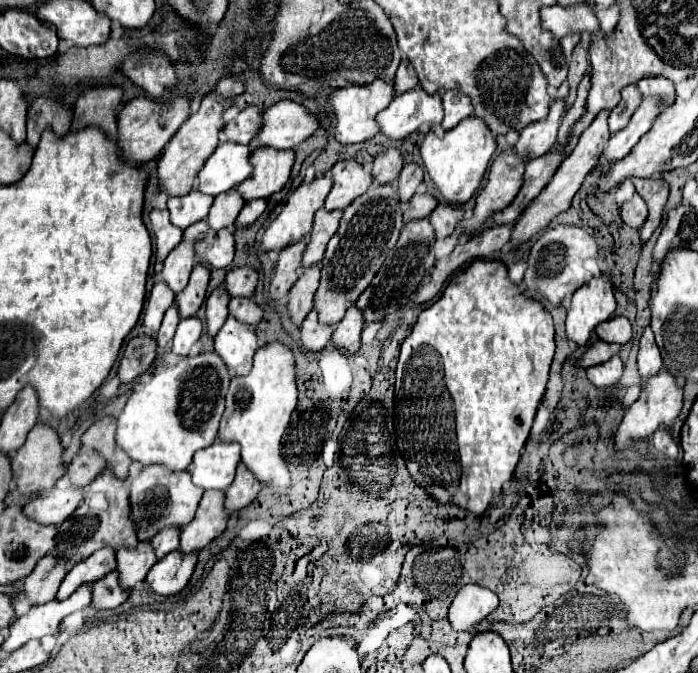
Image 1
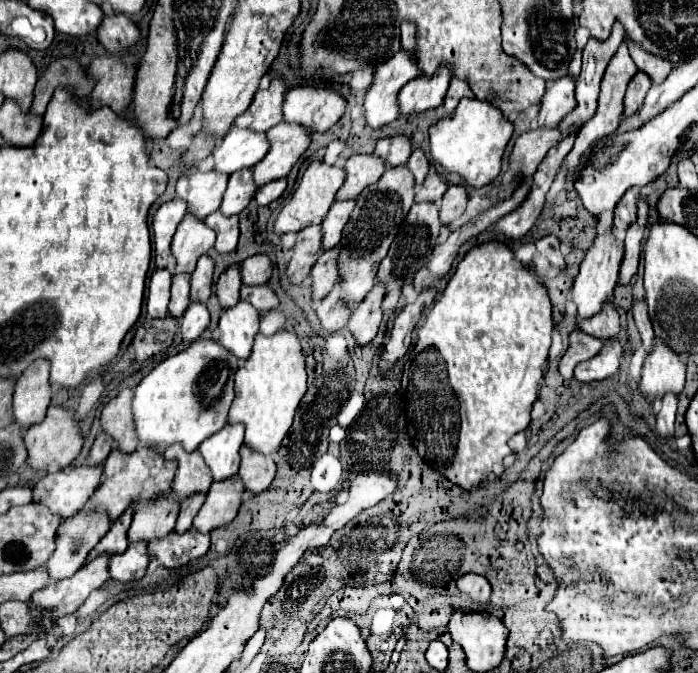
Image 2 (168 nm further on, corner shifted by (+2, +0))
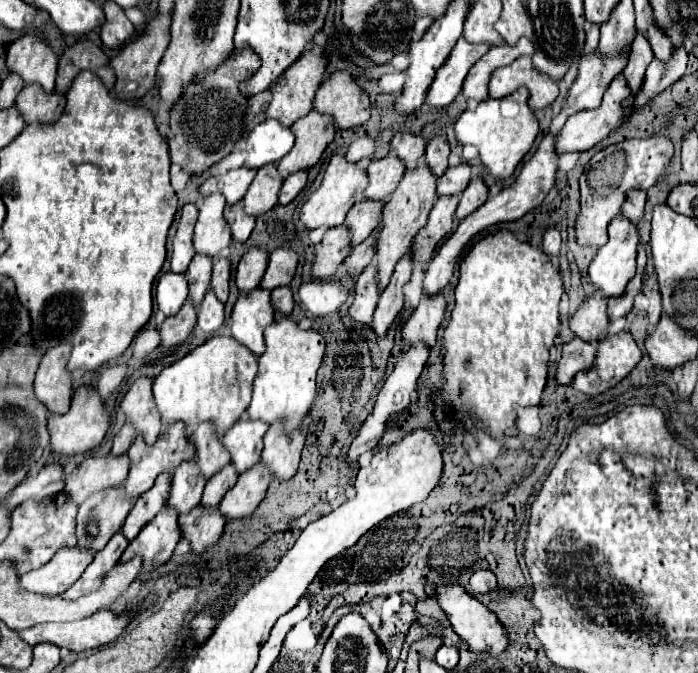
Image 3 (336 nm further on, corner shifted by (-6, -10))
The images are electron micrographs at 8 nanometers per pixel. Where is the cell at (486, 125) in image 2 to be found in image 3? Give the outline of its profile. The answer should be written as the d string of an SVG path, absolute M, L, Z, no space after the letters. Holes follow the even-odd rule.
M519 88L503 98L489 98L479 102L475 108L469 108L461 114L455 124L457 140L465 144L473 144L479 148L481 162L489 168L495 178L509 178L523 156L531 150L539 132L537 118L529 108L529 90Z

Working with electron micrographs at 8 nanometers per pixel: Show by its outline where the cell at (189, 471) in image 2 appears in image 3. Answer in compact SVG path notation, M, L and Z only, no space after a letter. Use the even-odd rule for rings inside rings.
M199 424L197 430L191 434L191 440L195 442L197 452L197 464L201 468L201 474L205 478L213 476L215 472L219 472L219 468L223 468L231 458L221 442L219 432L215 430L215 426L209 424Z

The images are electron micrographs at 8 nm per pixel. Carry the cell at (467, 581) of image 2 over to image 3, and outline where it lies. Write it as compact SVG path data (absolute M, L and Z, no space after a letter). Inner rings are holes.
M477 570L473 576L471 576L471 588L475 594L487 594L491 592L497 582L495 582L495 574L491 570Z

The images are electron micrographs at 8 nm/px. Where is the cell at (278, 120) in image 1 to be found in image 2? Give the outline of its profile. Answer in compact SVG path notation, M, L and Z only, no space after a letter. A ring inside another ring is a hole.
M297 86L285 94L283 122L299 124L309 132L327 132L345 110L345 100L319 86Z

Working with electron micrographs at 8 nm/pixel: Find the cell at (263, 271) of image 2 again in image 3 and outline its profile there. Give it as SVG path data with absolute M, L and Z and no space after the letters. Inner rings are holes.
M287 248L273 250L271 256L269 256L269 266L267 266L267 272L261 280L261 286L273 290L281 284L289 284L295 276L297 264L299 264L299 254L297 252L287 250Z

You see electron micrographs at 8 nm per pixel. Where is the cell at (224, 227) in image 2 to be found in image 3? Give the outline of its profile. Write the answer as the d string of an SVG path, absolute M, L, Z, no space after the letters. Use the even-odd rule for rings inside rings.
M243 202L229 204L229 206L225 208L225 220L227 220L227 224L231 226L233 238L239 240L239 242L245 242L245 240L249 238L251 230L255 228L255 216L245 214Z

